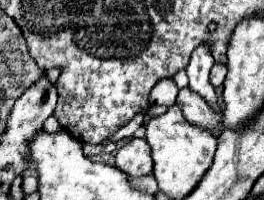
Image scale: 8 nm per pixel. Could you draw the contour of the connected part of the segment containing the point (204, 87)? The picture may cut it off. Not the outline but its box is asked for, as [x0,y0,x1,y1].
[186,44,222,112]

